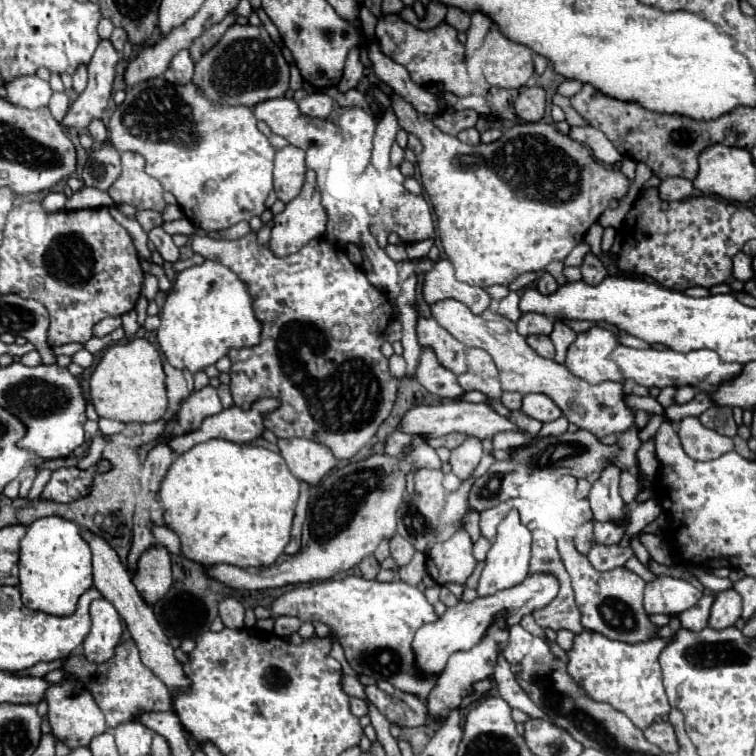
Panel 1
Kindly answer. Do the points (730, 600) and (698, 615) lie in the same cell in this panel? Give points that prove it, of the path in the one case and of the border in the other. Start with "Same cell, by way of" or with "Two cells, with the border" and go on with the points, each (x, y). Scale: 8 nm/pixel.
Two cells, with the border (708, 626), (708, 619), (710, 616), (712, 603), (715, 599), (714, 595)

